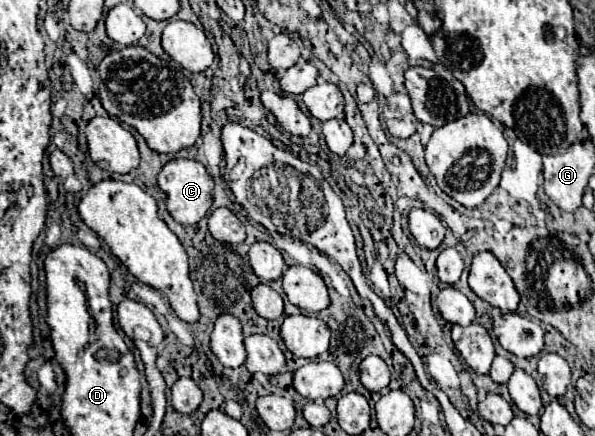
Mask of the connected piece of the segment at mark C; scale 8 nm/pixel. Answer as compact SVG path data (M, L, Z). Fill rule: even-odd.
M172 159L172 161L168 161L158 175L158 185L166 193L168 213L182 225L198 223L202 217L206 217L206 213L212 207L214 179L208 175L206 167L202 163L198 163L196 159Z

